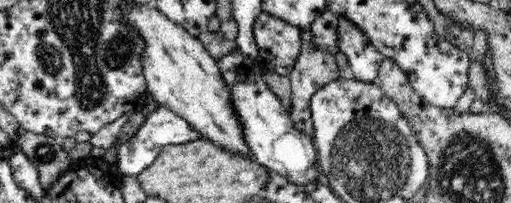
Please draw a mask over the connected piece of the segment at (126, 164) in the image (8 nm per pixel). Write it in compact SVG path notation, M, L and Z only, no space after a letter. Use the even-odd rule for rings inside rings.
M158 105L154 111L145 116L138 131L117 149L116 165L124 175L138 175L154 163L164 146L188 143L199 138L200 134L190 126L186 119L166 106Z

